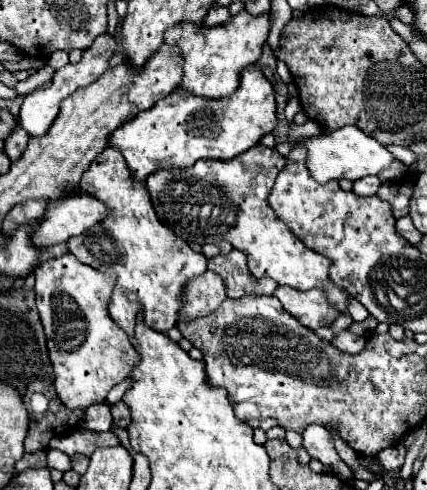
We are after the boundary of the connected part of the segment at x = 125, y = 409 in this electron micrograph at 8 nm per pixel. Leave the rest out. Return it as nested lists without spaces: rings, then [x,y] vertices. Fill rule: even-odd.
[[[123,400],[111,406],[111,414],[113,414],[113,420],[115,420],[121,428],[127,428],[127,426],[129,426],[129,422],[131,422],[131,410],[129,410],[129,406],[127,406]]]

